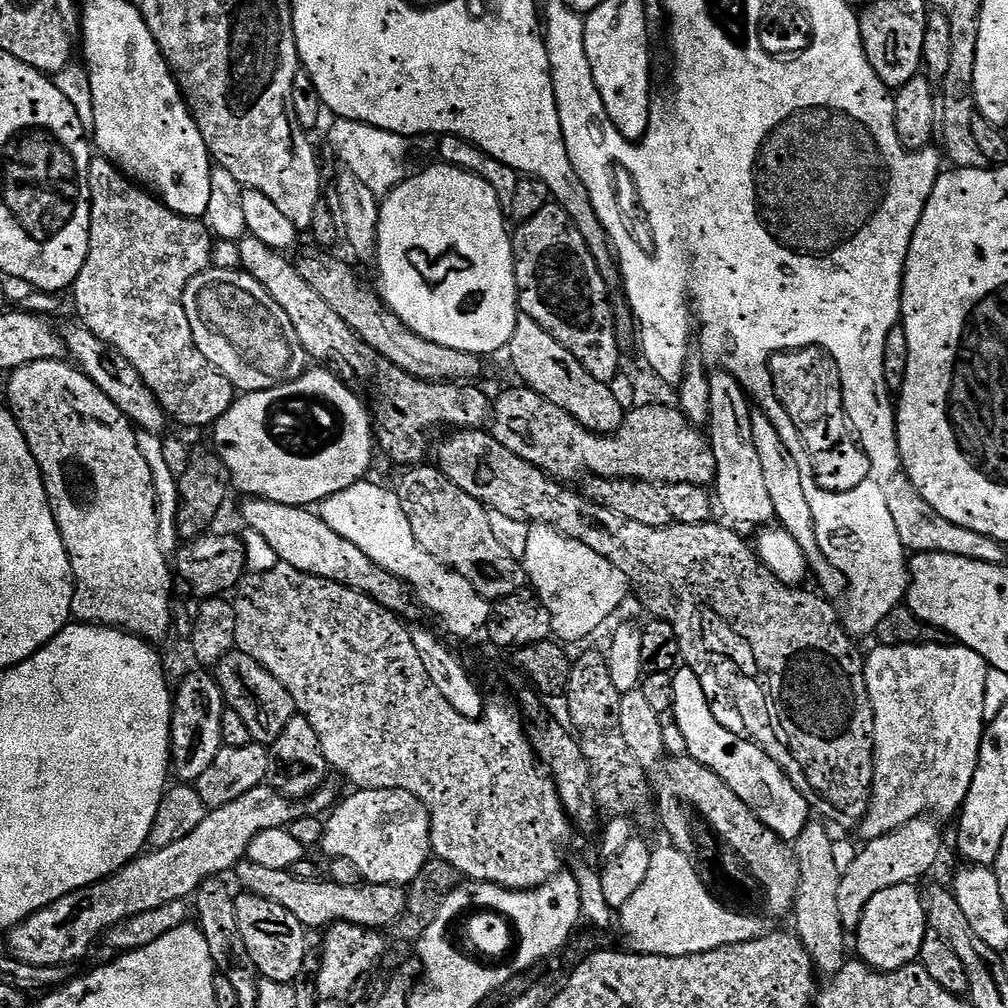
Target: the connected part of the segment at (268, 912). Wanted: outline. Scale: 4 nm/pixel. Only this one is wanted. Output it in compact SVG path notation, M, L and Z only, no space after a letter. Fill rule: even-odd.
M247 894L236 896L236 917L242 942L246 942L246 950L257 973L265 980L295 985L301 979L304 955L308 952L308 940L304 937L307 936L306 930L298 922L298 918L294 918L290 910L282 910L278 902Z

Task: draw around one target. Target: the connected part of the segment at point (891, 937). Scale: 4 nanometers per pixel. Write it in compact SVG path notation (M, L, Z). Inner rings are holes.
M915 883L895 884L870 898L870 902L864 907L860 916L860 924L854 929L856 935L856 952L861 961L877 972L896 972L899 968L905 968L919 957L922 950L924 937L929 935L928 919L924 913L924 898L921 889Z

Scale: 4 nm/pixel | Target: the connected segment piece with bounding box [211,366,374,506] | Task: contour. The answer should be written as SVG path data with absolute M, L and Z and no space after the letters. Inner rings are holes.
M316 366L303 372L297 380L292 380L289 384L280 384L277 388L261 392L246 392L233 400L230 410L226 410L226 414L222 414L222 418L216 421L211 429L211 443L214 445L214 451L220 455L227 479L235 491L237 488L238 491L245 492L245 497L269 500L286 506L316 506L327 496L338 494L350 486L361 483L367 477L364 475L372 464L372 448L374 452L374 420L370 415L369 405L367 408L367 403L363 399L352 400L352 396L348 396L348 391L344 392L344 386L340 388L345 381L341 380L336 384L338 379L340 376L335 371L324 366ZM296 392L312 392L312 396L324 396L324 400L332 400L332 404L336 404L336 408L344 412L344 440L340 440L336 448L328 448L328 452L316 456L316 460L292 460L292 456L284 456L280 448L272 448L272 440L264 436L264 408L268 408L269 402L276 400L276 396L296 396Z

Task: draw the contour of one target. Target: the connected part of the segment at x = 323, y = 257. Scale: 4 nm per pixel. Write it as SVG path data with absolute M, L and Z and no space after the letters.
M324 250L315 251L304 252L300 257L295 257L294 263L298 274L302 274L302 278L306 278L306 282L310 282L310 286L314 286L314 290L318 290L318 294L322 294L322 298L326 298L326 302L330 302L330 310L335 310L338 318L342 318L346 322L346 326L350 326L350 330L357 332L379 354L380 359L389 360L391 364L398 366L402 371L409 372L411 376L422 378L426 382L467 385L469 382L479 381L476 379L483 374L484 364L480 361L483 359L477 353L454 350L450 346L438 346L438 342L430 342L426 338L414 334L388 309L383 299L373 289L372 293L360 281L359 274L346 261L339 260L338 257L332 256L336 254L329 254Z

